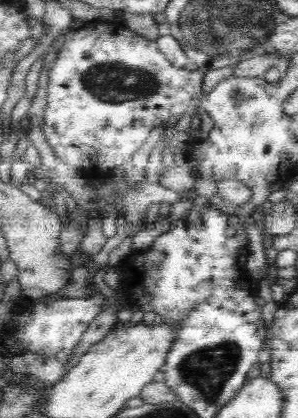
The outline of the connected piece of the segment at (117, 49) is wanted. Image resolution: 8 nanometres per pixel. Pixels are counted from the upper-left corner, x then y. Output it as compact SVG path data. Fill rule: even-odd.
M90 22L85 23L82 27L74 29L69 33L69 36L65 37L59 53L55 56L51 68L47 70L49 75L49 90L47 92L46 105L44 110L44 124L42 127L42 136L44 141L63 159L63 161L77 166L82 172L89 170L90 168L98 168L99 171L107 171L118 166L122 166L127 163L133 154L143 145L147 136L158 125L167 127L169 119L172 115L182 114L186 111L185 104L187 101L201 96L204 91L204 79L206 76L205 70L187 70L184 66L177 66L171 60L165 57L165 54L158 48L156 41L139 36L135 31L125 28L117 28L117 30L107 30L107 22L93 22L91 26Z

